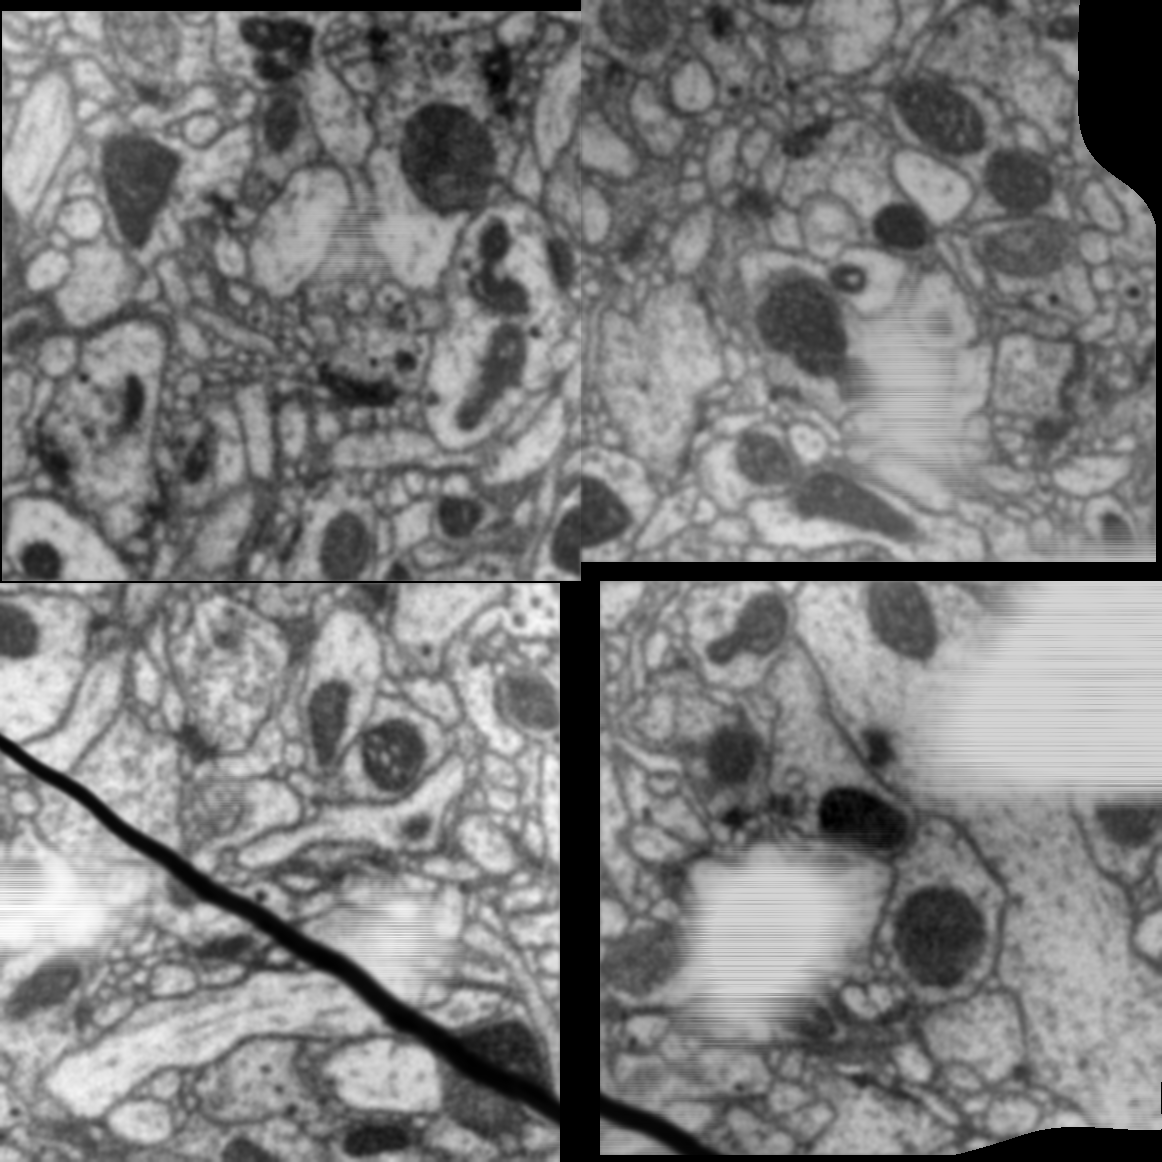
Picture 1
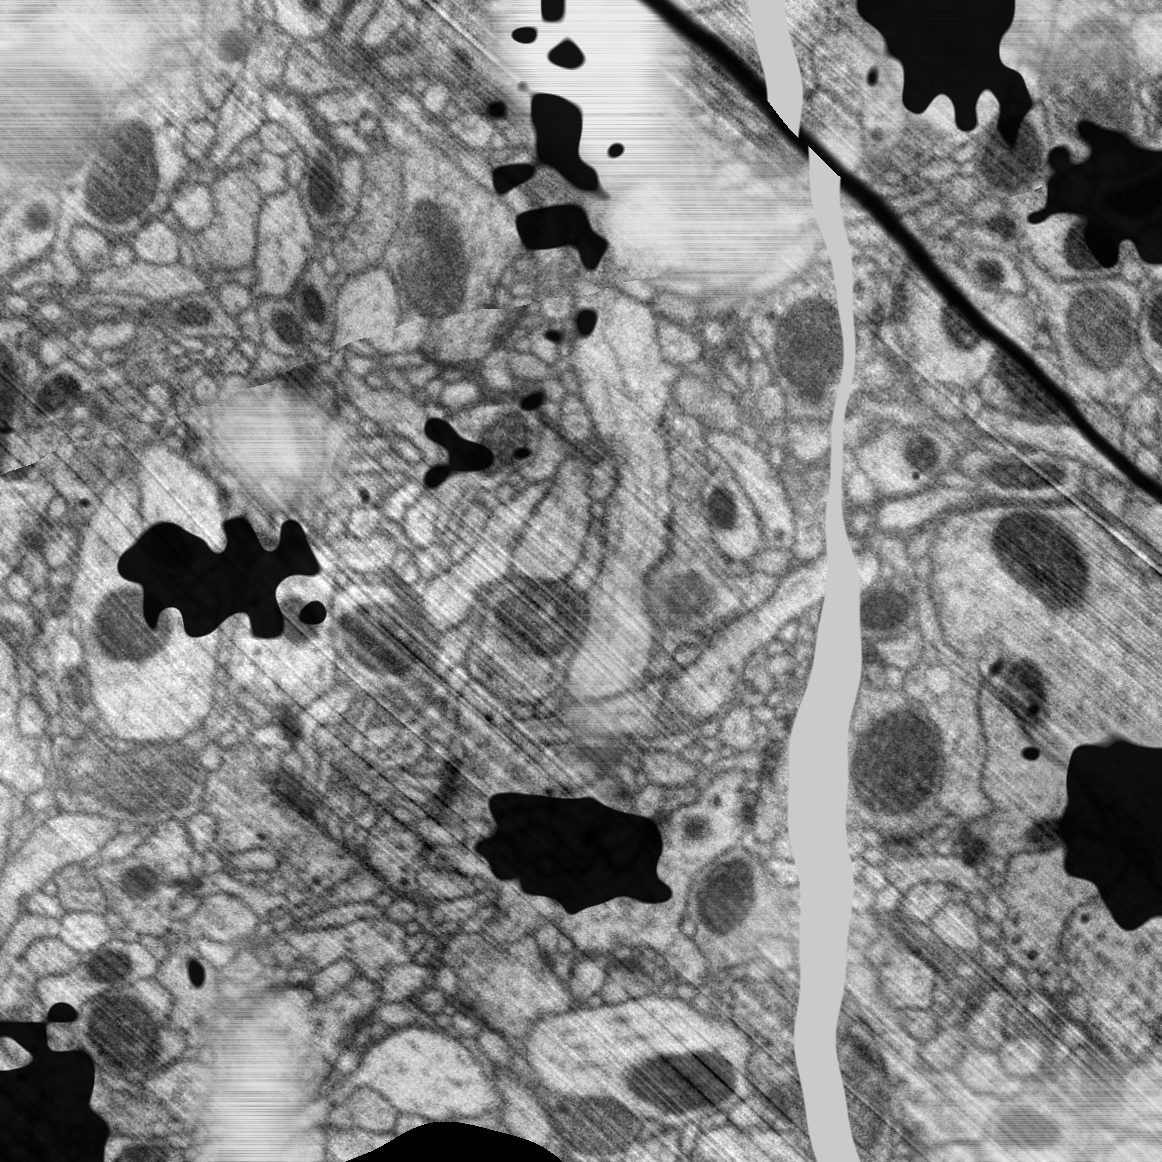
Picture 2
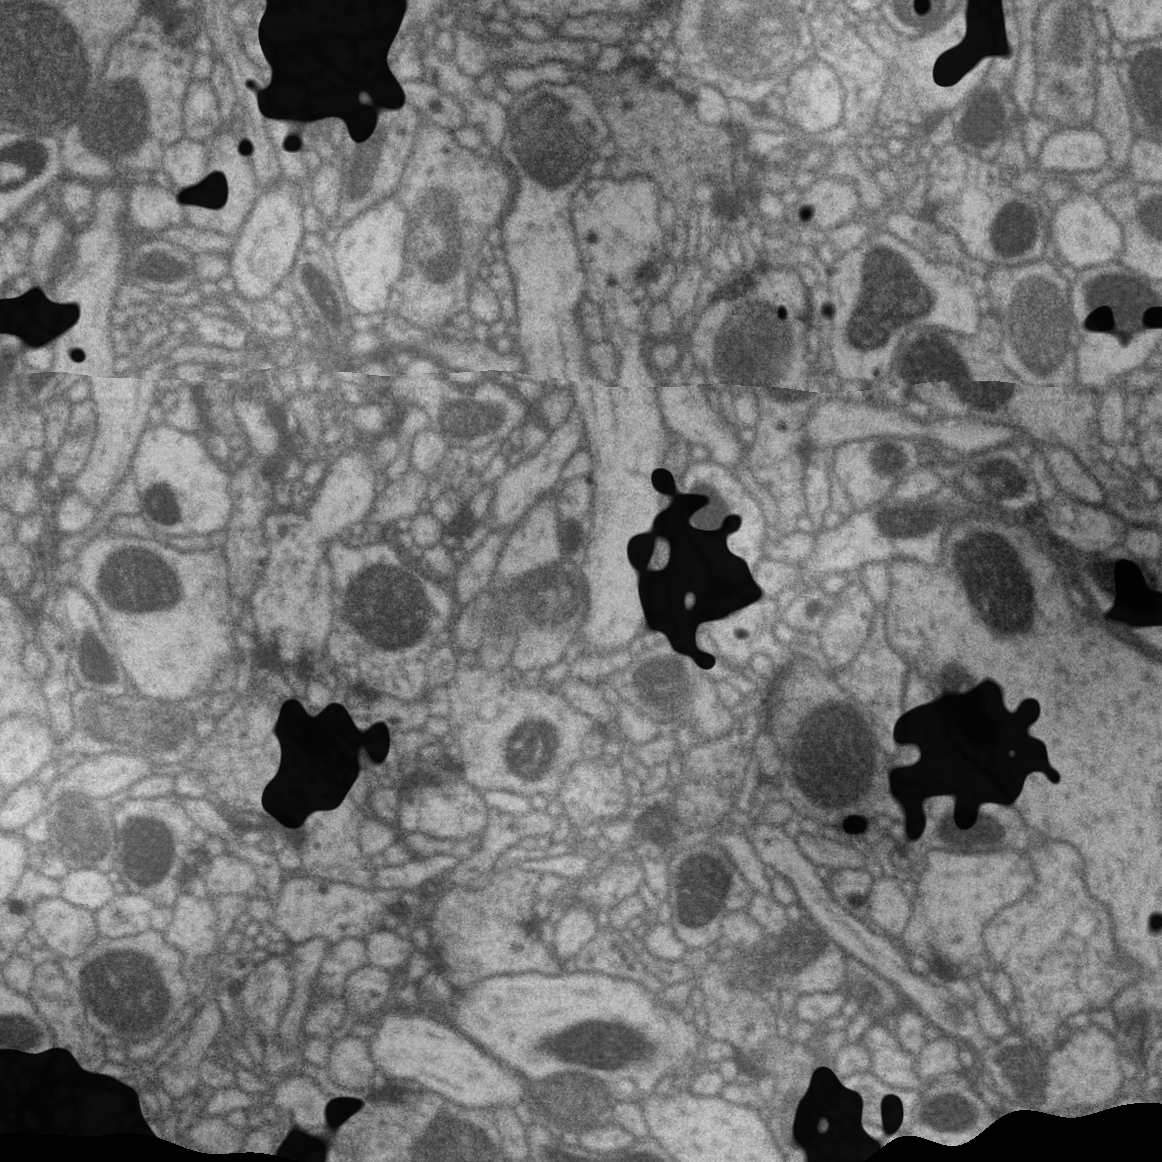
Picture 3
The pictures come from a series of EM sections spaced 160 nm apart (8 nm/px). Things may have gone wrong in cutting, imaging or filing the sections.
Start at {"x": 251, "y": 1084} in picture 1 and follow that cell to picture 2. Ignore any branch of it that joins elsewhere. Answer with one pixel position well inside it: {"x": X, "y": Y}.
{"x": 371, "y": 1113}

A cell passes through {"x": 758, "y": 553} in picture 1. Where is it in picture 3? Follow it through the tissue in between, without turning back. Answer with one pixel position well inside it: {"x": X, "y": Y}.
{"x": 875, "y": 576}

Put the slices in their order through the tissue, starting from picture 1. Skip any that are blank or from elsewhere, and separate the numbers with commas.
1, 3, 2

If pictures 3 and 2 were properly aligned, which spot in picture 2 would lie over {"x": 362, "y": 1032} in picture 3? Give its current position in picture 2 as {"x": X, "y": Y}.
{"x": 382, "y": 1061}

